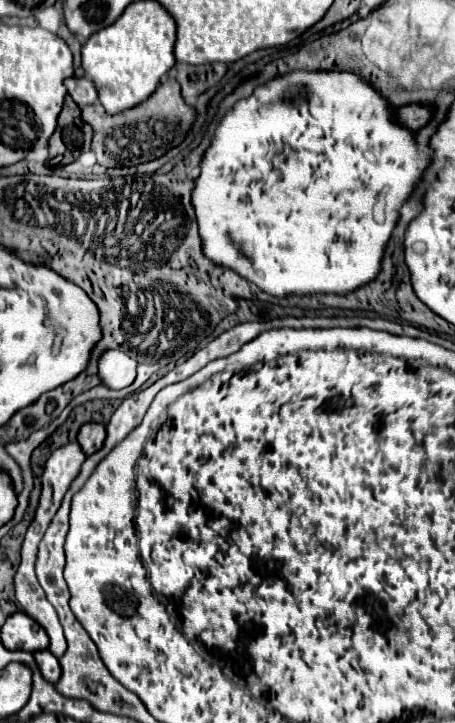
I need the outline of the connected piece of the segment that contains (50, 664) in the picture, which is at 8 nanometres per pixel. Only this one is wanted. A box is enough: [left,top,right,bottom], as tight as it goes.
[33,650,61,684]

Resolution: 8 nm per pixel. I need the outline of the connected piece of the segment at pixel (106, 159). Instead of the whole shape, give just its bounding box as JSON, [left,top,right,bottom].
[83,80,197,168]

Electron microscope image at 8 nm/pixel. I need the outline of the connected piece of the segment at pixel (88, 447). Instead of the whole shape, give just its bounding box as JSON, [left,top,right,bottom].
[77,422,105,456]

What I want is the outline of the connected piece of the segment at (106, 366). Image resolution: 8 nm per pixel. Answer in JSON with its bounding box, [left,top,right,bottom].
[99,350,137,388]

